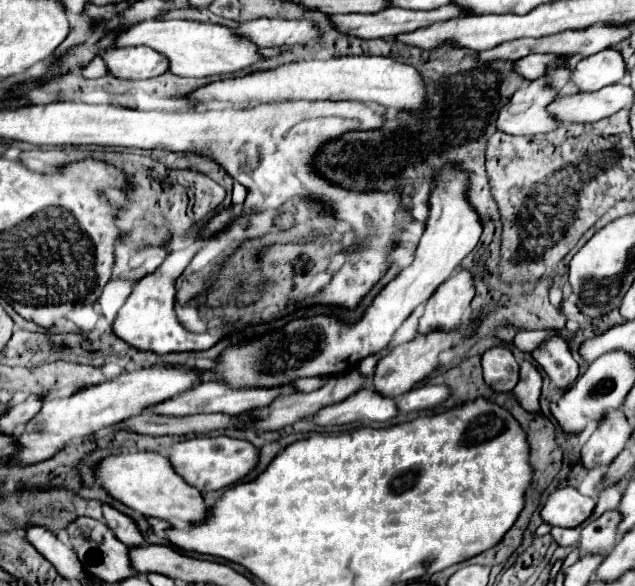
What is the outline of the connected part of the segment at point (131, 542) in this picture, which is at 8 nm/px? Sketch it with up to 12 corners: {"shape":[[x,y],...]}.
{"shape":[[112,505],[104,519],[126,545],[146,545],[138,525]]}

